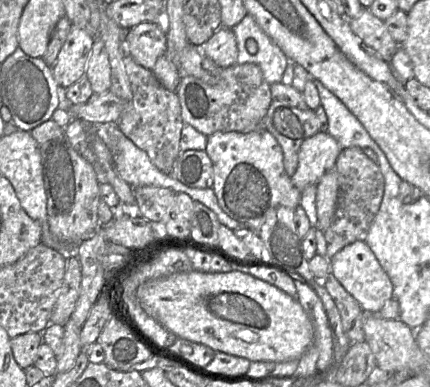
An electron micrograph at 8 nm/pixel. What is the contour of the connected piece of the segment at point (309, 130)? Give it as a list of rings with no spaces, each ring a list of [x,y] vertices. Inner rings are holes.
[[[272,100],[262,119],[262,128],[270,132],[280,144],[284,169],[290,177],[298,167],[302,143],[321,131],[314,110],[300,109],[278,100]]]

